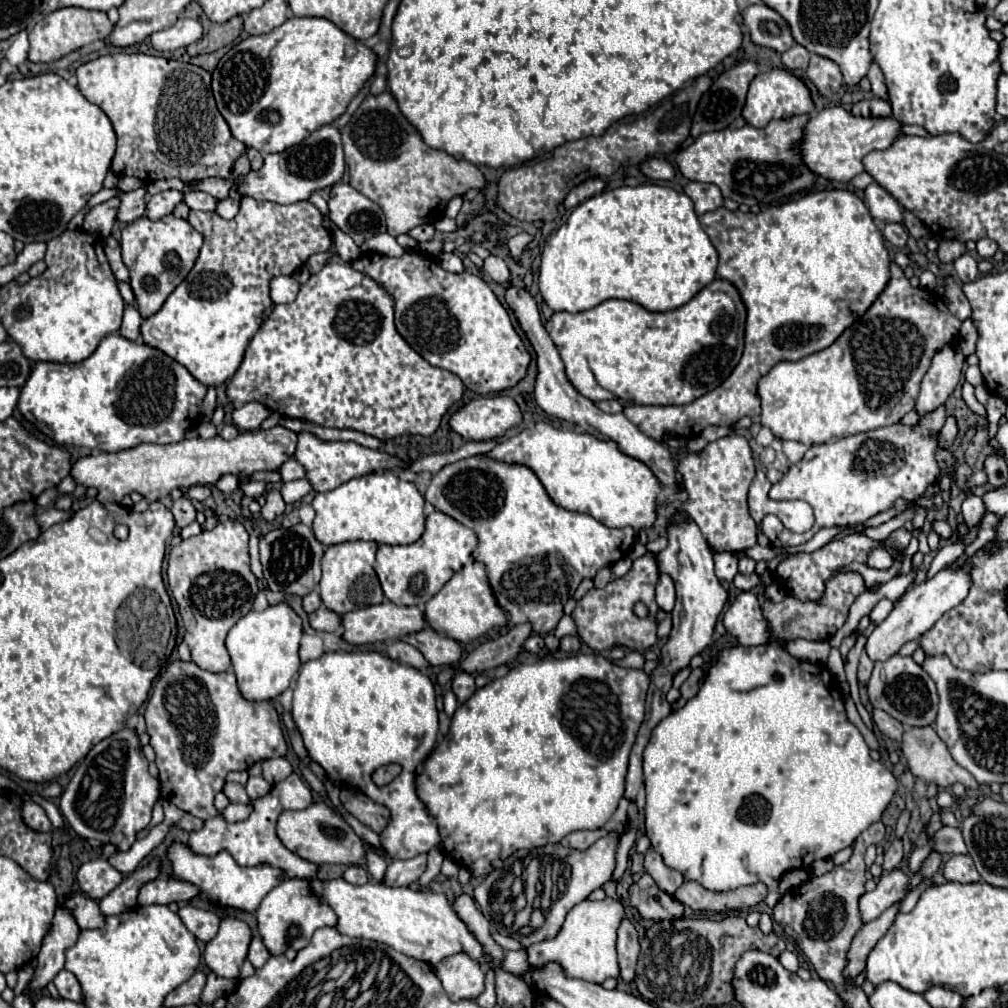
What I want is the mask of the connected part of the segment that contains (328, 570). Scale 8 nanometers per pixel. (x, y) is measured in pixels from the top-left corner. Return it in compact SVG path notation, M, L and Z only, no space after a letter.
M343 542L329 546L323 556L323 578L321 578L321 600L323 604L337 612L337 614L347 614L357 608L373 606L383 602L383 592L379 578L373 570L376 560L378 544L376 542Z

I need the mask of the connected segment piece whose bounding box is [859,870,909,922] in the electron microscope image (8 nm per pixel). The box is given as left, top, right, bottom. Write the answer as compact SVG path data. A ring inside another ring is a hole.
M893 870L893 872L885 872L879 882L877 888L871 892L865 892L859 900L859 914L863 922L871 922L875 918L879 918L891 904L895 904L897 900L905 898L905 886L907 886L909 876L901 870Z

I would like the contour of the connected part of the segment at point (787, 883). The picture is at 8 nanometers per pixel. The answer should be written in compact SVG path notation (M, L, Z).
M803 868L785 872L783 878L781 878L781 882L779 882L779 894L785 894L789 888L793 888L793 886L805 882L807 878L809 878L809 874L807 874L807 870L803 870Z

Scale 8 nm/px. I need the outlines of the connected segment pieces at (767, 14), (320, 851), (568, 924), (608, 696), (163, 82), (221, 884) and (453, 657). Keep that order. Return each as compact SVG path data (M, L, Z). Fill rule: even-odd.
M751 4L743 12L743 22L757 46L787 52L795 44L785 18L765 4Z
M325 802L305 810L285 810L277 818L277 836L287 850L313 864L365 864L365 846L351 826Z
M605 898L601 902L583 900L567 914L563 928L553 940L531 944L527 948L527 954L533 954L535 966L541 966L551 960L559 962L563 970L573 978L581 978L597 984L601 984L607 978L619 978L615 932L617 932L617 926L621 924L621 918L623 918L623 904L619 900L613 900L613 898Z
M575 654L564 659L538 659L537 662L519 664L509 670L507 676L493 680L491 684L479 688L467 704L461 704L451 720L449 734L437 746L437 750L425 760L423 774L417 776L417 792L425 802L431 816L439 824L439 834L443 840L445 856L455 860L459 866L465 866L475 876L475 862L489 864L497 858L508 858L519 848L537 848L549 842L559 842L565 834L575 830L597 830L601 828L617 810L619 800L625 788L625 774L629 764L629 752L633 748L637 730L643 722L645 712L645 694L649 688L649 676L643 670L631 670L611 664L600 654Z
M120 52L99 56L79 66L77 80L77 88L81 90L81 94L89 102L97 104L115 128L117 152L111 170L119 176L135 176L147 184L171 176L181 176L187 182L205 180L211 176L231 178L233 162L241 154L245 154L245 144L233 138L225 118L215 106L211 92L211 74L199 66L167 60L158 55ZM139 150L147 152L147 158L133 158Z
M173 844L169 850L169 860L173 862L175 878L187 880L187 882L199 886L203 900L221 902L225 906L245 910L245 912L257 910L257 906L261 904L265 894L271 888L275 888L277 884L281 884L281 872L279 870L275 870L271 866L257 866L257 868L237 866L237 862L231 858L229 852L221 852L213 858L205 858L205 856L193 854L187 846Z
M429 626L417 634L403 636L401 642L407 642L421 650L421 654L429 660L431 666L451 666L457 664L461 658L459 644L453 638L447 638Z

